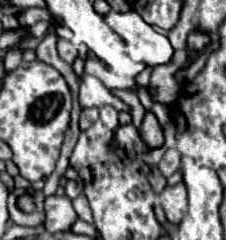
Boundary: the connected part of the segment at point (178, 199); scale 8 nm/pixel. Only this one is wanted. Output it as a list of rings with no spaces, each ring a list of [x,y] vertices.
[[[178,182],[174,186],[166,186],[160,194],[160,206],[164,208],[166,218],[172,224],[180,224],[188,210],[188,198],[186,198],[186,184]]]

